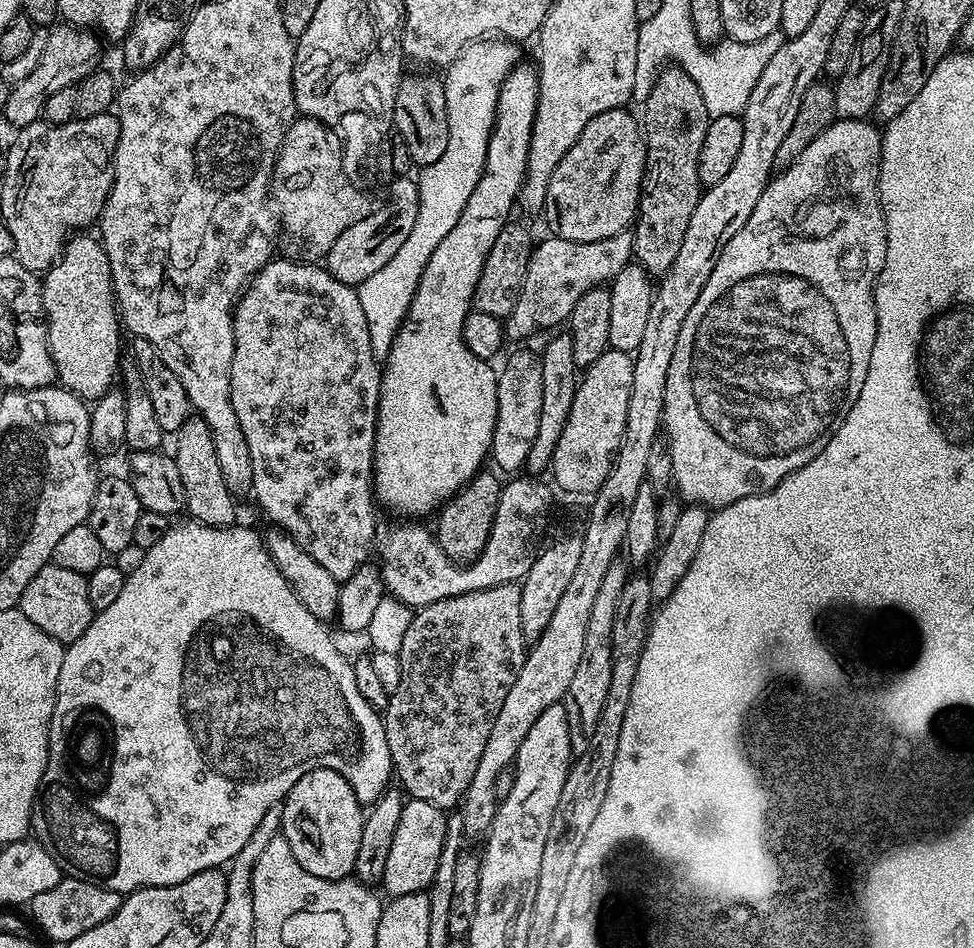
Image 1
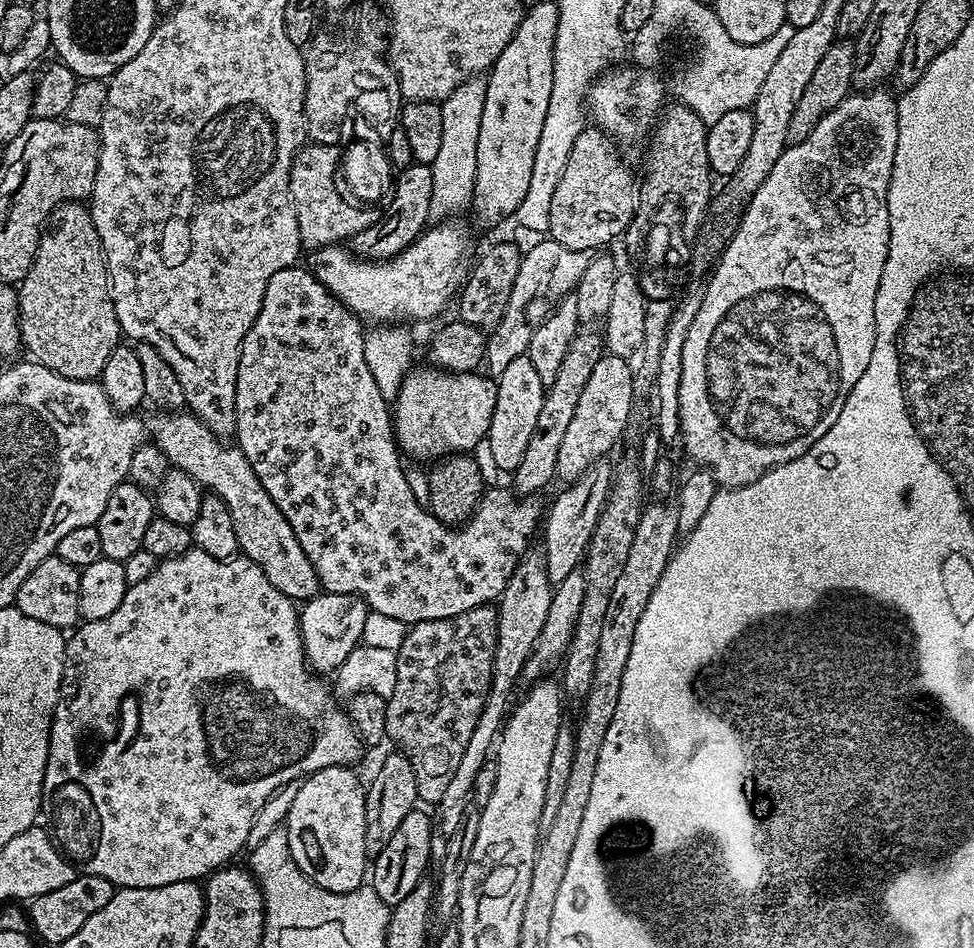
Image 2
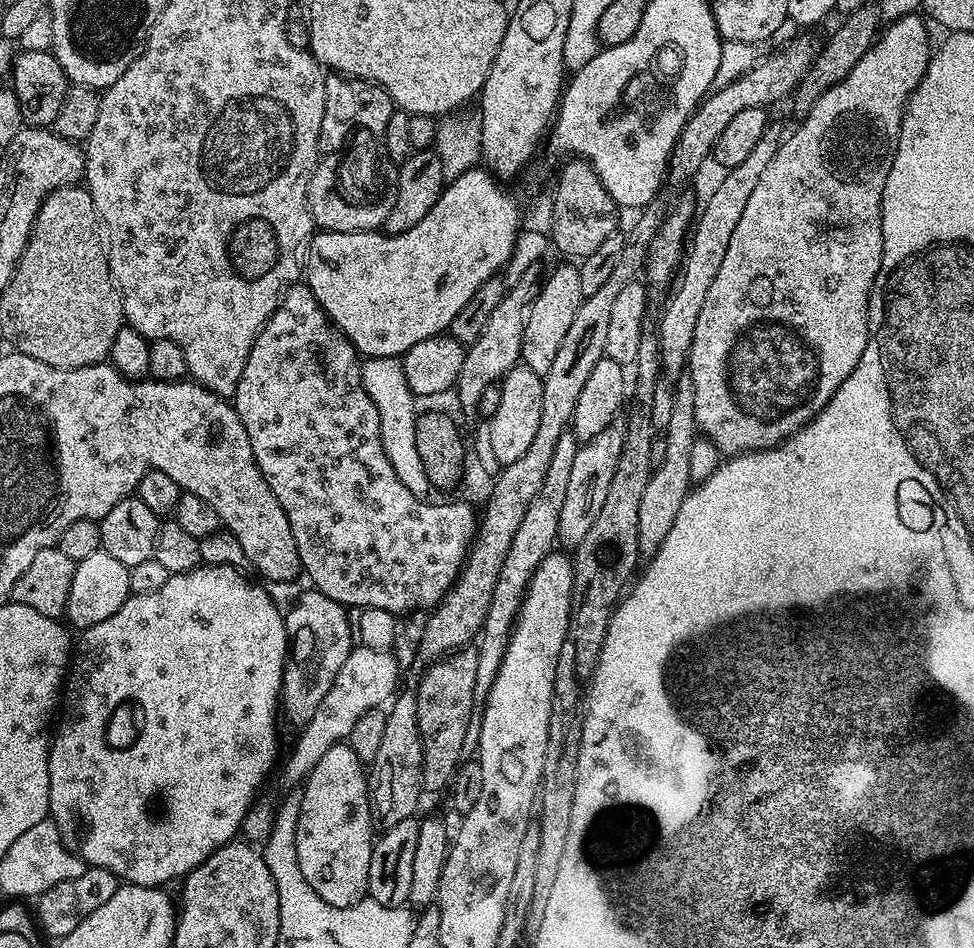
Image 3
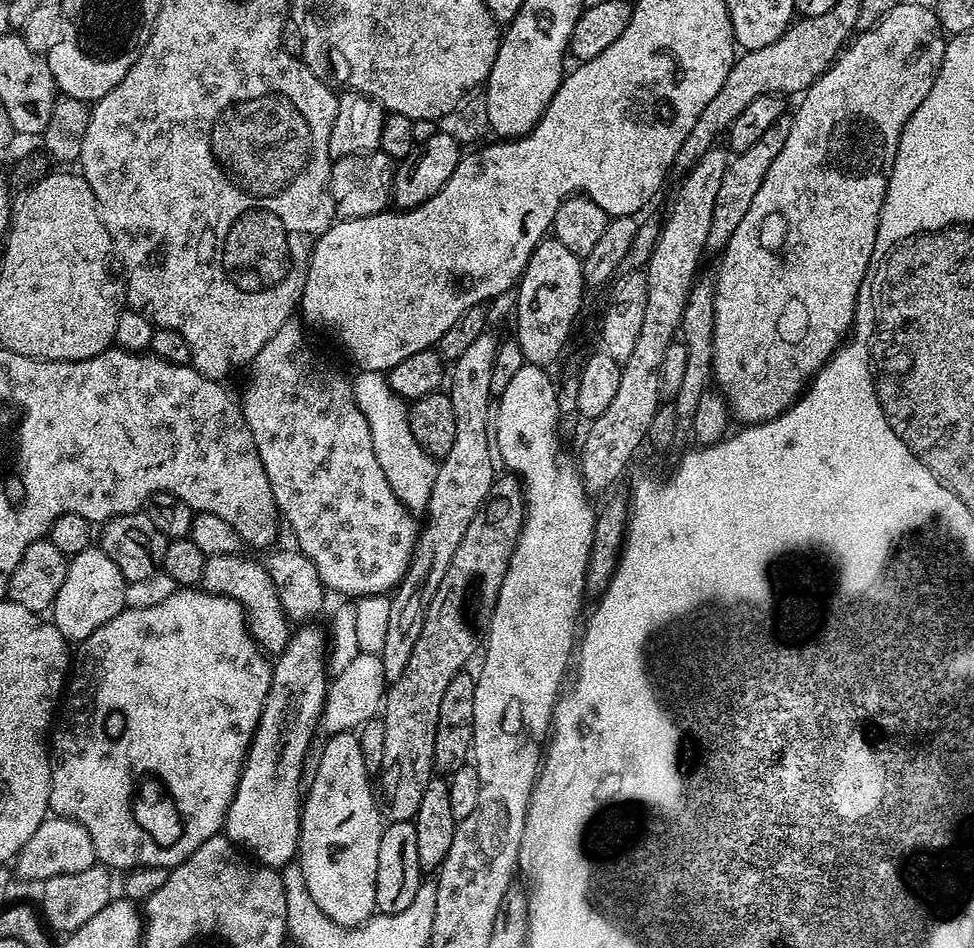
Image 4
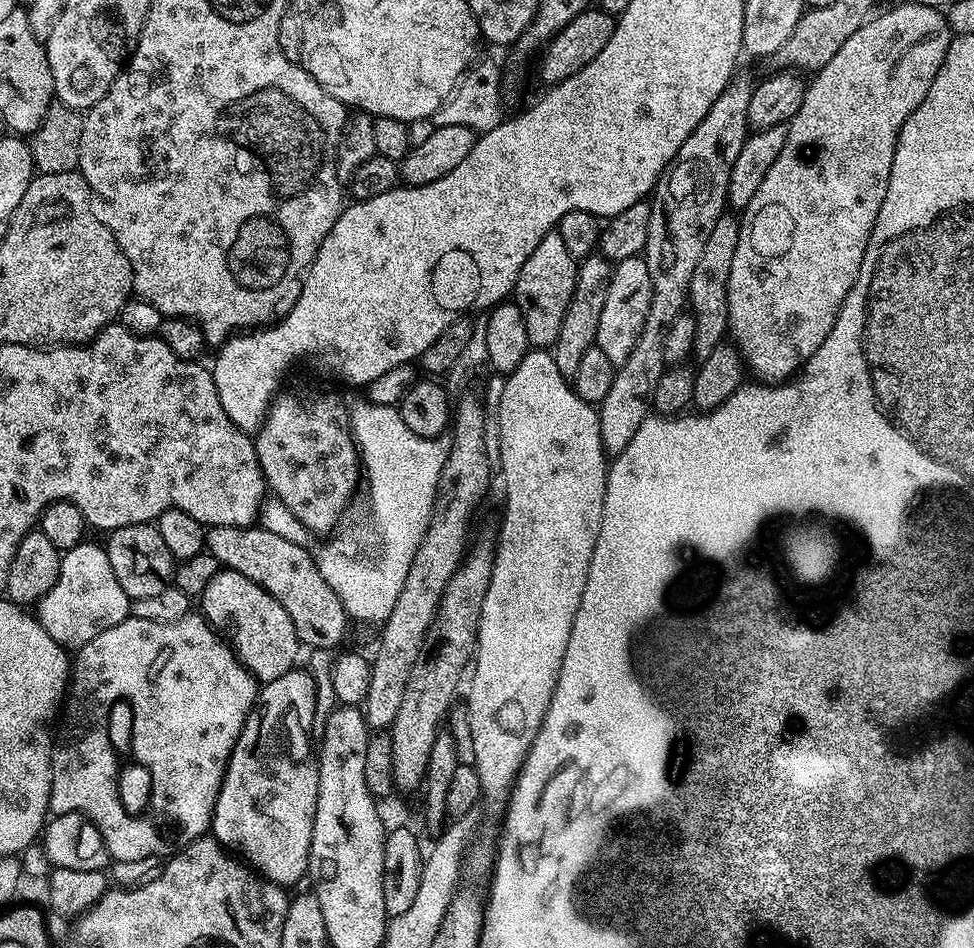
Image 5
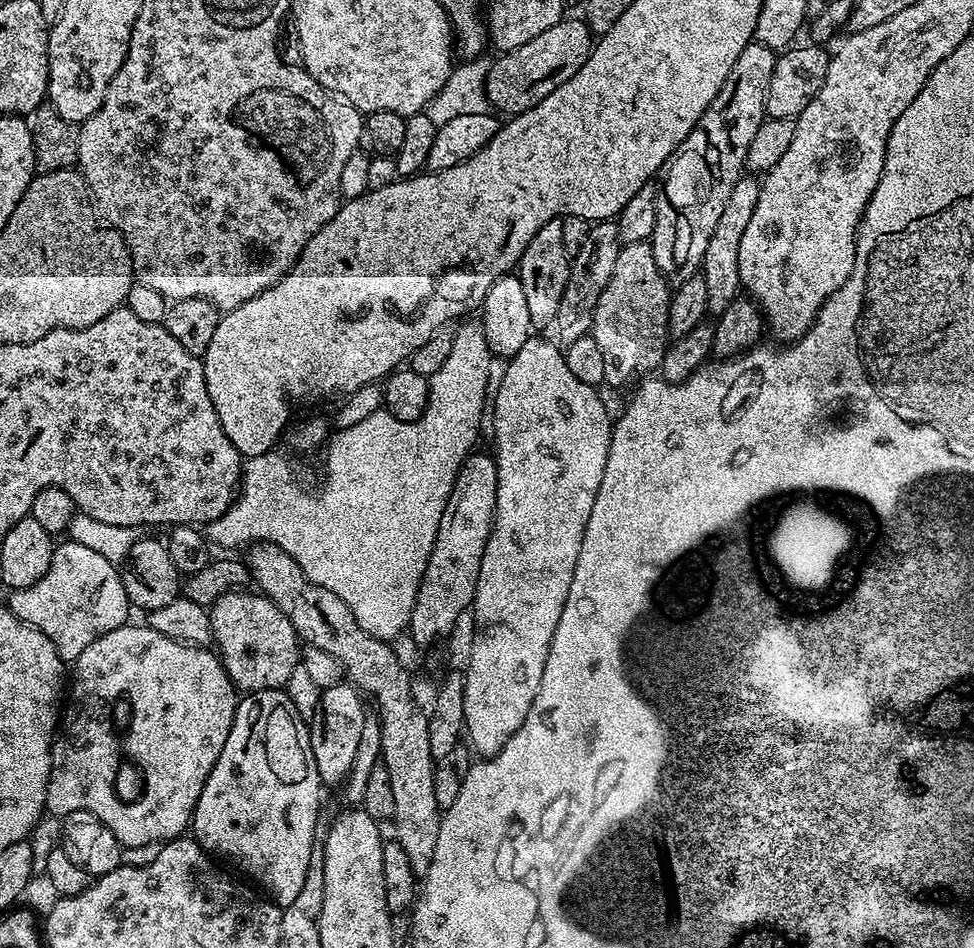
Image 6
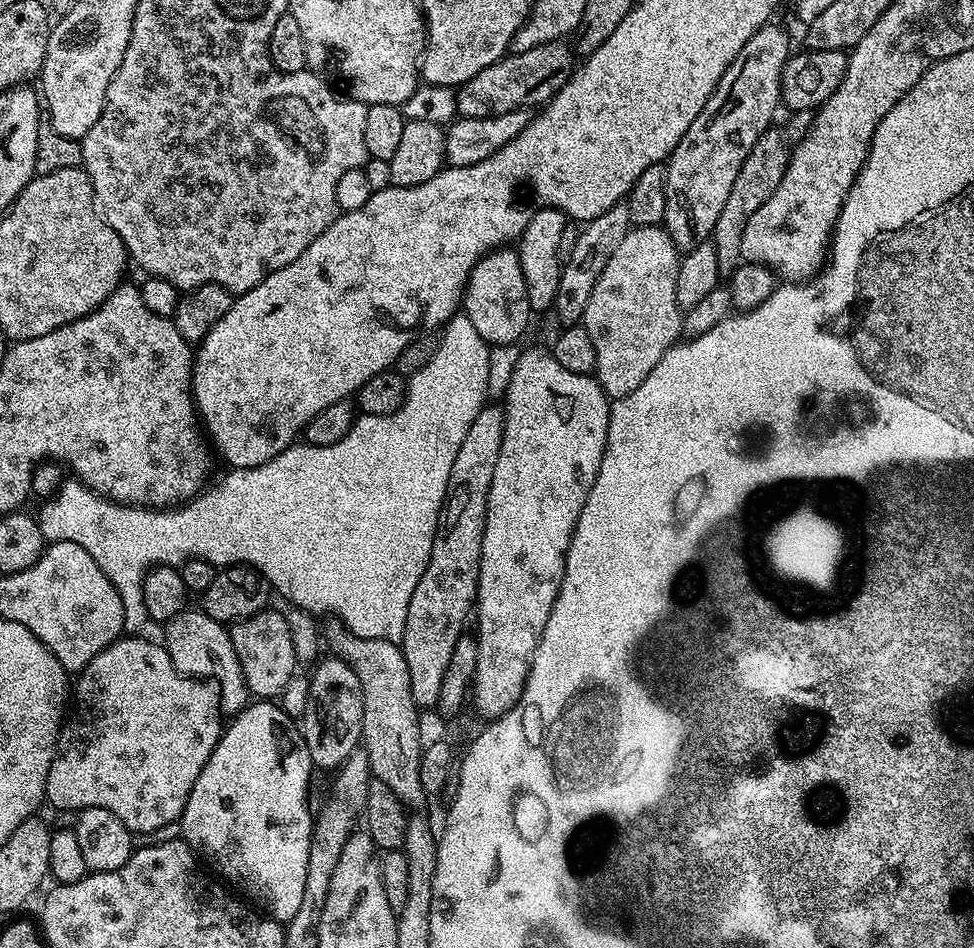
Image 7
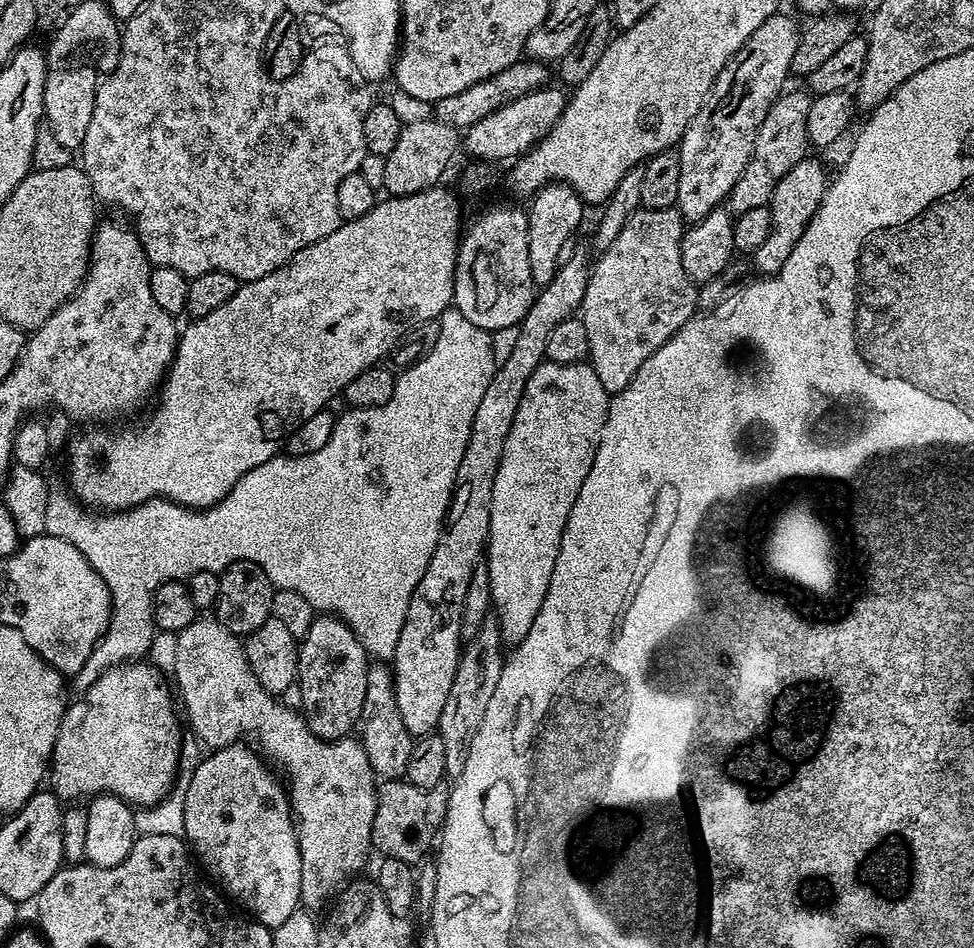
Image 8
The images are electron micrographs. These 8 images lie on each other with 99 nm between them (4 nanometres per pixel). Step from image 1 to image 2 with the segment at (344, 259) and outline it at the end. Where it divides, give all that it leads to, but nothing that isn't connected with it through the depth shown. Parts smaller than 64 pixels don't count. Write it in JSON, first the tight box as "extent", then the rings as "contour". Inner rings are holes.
{"extent":[351,162,434,260],"contour":[[[413,162],[399,173],[394,184],[394,191],[387,205],[387,214],[381,215],[374,226],[362,230],[362,234],[352,237],[351,251],[365,260],[388,260],[398,255],[402,249],[410,247],[417,236],[430,224],[430,194],[434,194],[434,174],[426,164]]]}

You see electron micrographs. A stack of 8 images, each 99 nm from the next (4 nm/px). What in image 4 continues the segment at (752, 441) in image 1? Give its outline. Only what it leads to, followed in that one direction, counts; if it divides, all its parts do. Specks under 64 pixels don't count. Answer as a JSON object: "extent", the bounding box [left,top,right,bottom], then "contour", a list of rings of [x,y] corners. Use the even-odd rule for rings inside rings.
{"extent":[712,2,946,425],"contour":[[[901,2],[898,6],[894,6],[894,10],[890,10],[890,14],[883,16],[875,26],[863,29],[863,31],[861,31],[859,35],[857,35],[855,39],[845,47],[844,51],[836,57],[836,62],[831,64],[831,66],[828,67],[828,69],[799,97],[800,105],[797,106],[796,112],[793,111],[791,113],[792,125],[790,126],[790,135],[786,137],[786,146],[782,146],[778,158],[774,158],[774,162],[770,165],[770,171],[766,174],[766,178],[762,178],[762,187],[758,189],[758,194],[754,194],[754,202],[750,202],[750,210],[746,210],[746,215],[742,218],[738,230],[734,230],[734,234],[730,234],[730,242],[722,249],[721,256],[724,257],[720,260],[720,269],[718,269],[717,272],[714,272],[716,293],[714,294],[714,352],[712,354],[712,380],[714,381],[715,387],[718,389],[720,395],[724,397],[724,401],[728,403],[731,415],[735,417],[735,419],[737,416],[737,418],[741,420],[739,422],[741,425],[764,424],[768,420],[773,420],[774,417],[782,415],[784,411],[787,410],[787,408],[806,391],[808,385],[812,382],[813,376],[815,376],[816,373],[824,367],[824,363],[826,363],[826,361],[836,353],[837,348],[849,339],[852,331],[852,323],[854,322],[854,314],[856,313],[858,290],[866,278],[866,270],[870,266],[870,258],[874,254],[876,235],[878,234],[878,222],[880,221],[880,211],[882,210],[882,202],[886,198],[888,179],[892,173],[894,158],[898,154],[900,131],[904,129],[904,124],[910,118],[910,114],[914,114],[914,110],[918,110],[918,106],[922,106],[922,98],[926,98],[926,94],[930,94],[930,86],[934,86],[934,78],[942,66],[942,54],[944,53],[945,43],[946,33],[944,29],[941,28],[940,19],[936,17],[935,11],[933,11],[931,7],[923,8],[920,4]]]}

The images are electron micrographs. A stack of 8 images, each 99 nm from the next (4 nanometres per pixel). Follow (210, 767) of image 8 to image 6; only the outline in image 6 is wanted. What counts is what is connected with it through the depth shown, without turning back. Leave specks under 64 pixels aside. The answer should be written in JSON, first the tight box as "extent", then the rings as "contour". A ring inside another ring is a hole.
{"extent":[190,688,322,906],"contour":[[[284,688],[250,692],[237,703],[226,746],[222,746],[222,754],[218,754],[218,762],[214,762],[210,778],[206,778],[206,786],[202,786],[190,825],[191,835],[205,852],[217,857],[229,856],[281,906],[294,902],[306,883],[306,870],[314,854],[312,843],[316,840],[322,789],[318,766],[314,762],[309,721],[306,716],[304,720],[299,706],[286,693]]]}

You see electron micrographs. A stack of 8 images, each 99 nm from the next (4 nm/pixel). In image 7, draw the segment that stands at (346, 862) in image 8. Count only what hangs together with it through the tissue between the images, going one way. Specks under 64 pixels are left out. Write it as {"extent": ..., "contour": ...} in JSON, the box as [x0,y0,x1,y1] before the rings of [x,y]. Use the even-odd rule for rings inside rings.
{"extent":[162,610,250,714],"contour":[[[185,610],[179,612],[173,620],[167,621],[165,628],[168,629],[164,632],[162,643],[170,654],[170,662],[174,662],[183,676],[217,685],[221,713],[235,714],[248,707],[250,693],[244,681],[242,666],[238,662],[238,654],[234,654],[231,631],[225,625],[210,618],[210,614],[205,612]]]}

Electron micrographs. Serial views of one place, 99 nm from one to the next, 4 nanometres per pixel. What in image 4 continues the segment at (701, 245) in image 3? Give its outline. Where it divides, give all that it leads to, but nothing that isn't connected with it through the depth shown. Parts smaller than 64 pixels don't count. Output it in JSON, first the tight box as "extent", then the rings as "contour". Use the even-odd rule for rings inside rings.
{"extent":[708,114,791,250],"contour":[[[786,114],[778,118],[778,122],[774,122],[774,126],[769,126],[762,133],[762,138],[754,142],[754,146],[735,153],[729,159],[728,168],[722,174],[722,186],[718,186],[718,194],[714,198],[714,214],[710,218],[710,234],[708,235],[709,249],[722,250],[730,242],[730,234],[738,230],[746,210],[750,210],[750,202],[754,202],[754,194],[758,194],[758,189],[762,187],[762,178],[766,178],[774,158],[778,158],[782,146],[786,146],[786,137],[790,135],[791,125],[791,115]]]}

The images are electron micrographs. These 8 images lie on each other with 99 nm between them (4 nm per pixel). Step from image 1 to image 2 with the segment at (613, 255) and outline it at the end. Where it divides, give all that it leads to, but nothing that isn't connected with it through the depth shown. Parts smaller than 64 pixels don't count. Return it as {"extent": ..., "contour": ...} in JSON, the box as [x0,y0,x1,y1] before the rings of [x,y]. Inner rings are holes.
{"extent":[484,238,592,378],"contour":[[[540,238],[532,249],[525,251],[520,257],[520,265],[518,266],[518,278],[514,278],[514,290],[510,294],[510,302],[506,302],[506,314],[502,314],[502,322],[498,322],[496,328],[491,329],[488,336],[488,345],[486,346],[486,354],[484,355],[484,364],[489,368],[491,375],[498,378],[502,374],[502,370],[506,370],[506,366],[510,366],[510,362],[514,362],[514,358],[525,355],[530,346],[530,338],[533,329],[528,326],[528,320],[532,320],[533,325],[541,324],[547,318],[549,312],[560,303],[566,296],[575,293],[578,282],[582,278],[582,273],[586,270],[586,266],[590,266],[592,261],[592,252],[583,252],[582,250],[570,250],[566,246],[562,246],[557,240],[551,238]]]}

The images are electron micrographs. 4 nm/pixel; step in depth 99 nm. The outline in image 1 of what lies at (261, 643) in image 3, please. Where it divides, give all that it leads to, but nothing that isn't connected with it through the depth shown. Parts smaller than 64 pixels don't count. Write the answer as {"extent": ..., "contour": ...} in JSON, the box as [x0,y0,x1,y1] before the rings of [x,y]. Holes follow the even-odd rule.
{"extent":[56,518,394,894],"contour":[[[188,518],[185,524],[173,523],[166,530],[166,534],[162,534],[162,538],[158,542],[154,542],[154,546],[147,548],[144,554],[144,561],[138,566],[138,570],[127,573],[124,578],[122,590],[118,593],[118,598],[111,604],[106,606],[106,610],[96,612],[93,615],[90,626],[86,630],[86,634],[82,634],[82,638],[78,638],[74,643],[67,645],[62,658],[62,670],[58,670],[58,686],[56,687],[56,705],[60,710],[72,710],[76,708],[80,712],[95,712],[108,718],[118,716],[118,720],[113,723],[113,728],[118,740],[122,742],[130,742],[128,752],[124,752],[124,762],[122,762],[122,776],[114,774],[114,780],[108,788],[108,792],[100,797],[100,812],[108,819],[113,820],[116,824],[116,832],[119,832],[119,854],[120,866],[116,868],[116,876],[112,876],[112,880],[108,880],[108,888],[127,894],[136,892],[140,888],[165,888],[166,886],[174,886],[178,882],[186,882],[186,878],[190,878],[194,874],[198,874],[202,870],[210,870],[211,868],[223,869],[236,855],[238,850],[242,850],[242,846],[246,846],[246,841],[250,839],[250,834],[254,834],[254,830],[258,827],[258,822],[262,822],[262,814],[266,814],[266,810],[277,807],[288,795],[288,791],[294,786],[294,782],[298,782],[298,778],[302,778],[302,774],[306,774],[315,768],[325,768],[326,770],[334,770],[338,774],[342,774],[342,778],[346,778],[346,782],[350,782],[350,786],[354,790],[354,794],[360,805],[371,806],[383,792],[389,791],[391,781],[394,776],[392,767],[392,759],[390,758],[390,746],[386,746],[386,730],[384,729],[384,721],[381,713],[370,706],[370,702],[366,702],[366,698],[362,698],[362,694],[358,694],[358,685],[354,682],[354,670],[350,663],[349,657],[344,657],[340,653],[338,645],[332,641],[332,636],[327,632],[325,625],[318,618],[314,618],[314,614],[310,614],[310,610],[306,610],[306,606],[302,606],[302,602],[298,602],[298,598],[294,594],[294,590],[286,582],[286,578],[282,578],[282,574],[278,570],[278,566],[274,566],[274,562],[270,558],[268,548],[264,545],[261,533],[255,532],[252,528],[240,528],[241,526],[233,526],[230,528],[211,528],[205,524]]]}

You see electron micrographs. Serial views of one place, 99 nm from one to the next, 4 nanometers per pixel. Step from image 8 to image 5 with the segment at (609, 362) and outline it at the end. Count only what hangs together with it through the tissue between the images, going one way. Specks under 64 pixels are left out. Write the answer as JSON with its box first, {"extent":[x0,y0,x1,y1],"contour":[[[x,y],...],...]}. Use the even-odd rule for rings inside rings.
{"extent":[595,255,651,366],"contour":[[[643,255],[615,261],[610,286],[606,290],[606,302],[602,306],[602,319],[598,321],[595,342],[595,347],[600,348],[612,364],[618,366],[626,362],[626,358],[630,358],[630,350],[634,350],[634,342],[638,342],[638,334],[642,334],[646,314],[650,314],[651,297],[650,270]]]}

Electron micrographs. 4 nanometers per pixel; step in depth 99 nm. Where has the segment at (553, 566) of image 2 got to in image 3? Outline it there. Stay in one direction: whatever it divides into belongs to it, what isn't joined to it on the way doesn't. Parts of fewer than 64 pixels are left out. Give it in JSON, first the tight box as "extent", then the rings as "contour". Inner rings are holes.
{"extent":[558,422,624,546],"contour":[[[614,422],[593,440],[583,441],[574,455],[570,479],[567,482],[566,498],[563,499],[562,514],[558,518],[558,540],[562,545],[575,546],[586,538],[594,518],[602,514],[610,481],[614,479],[614,469],[618,467],[618,456],[624,449],[624,429]]]}

